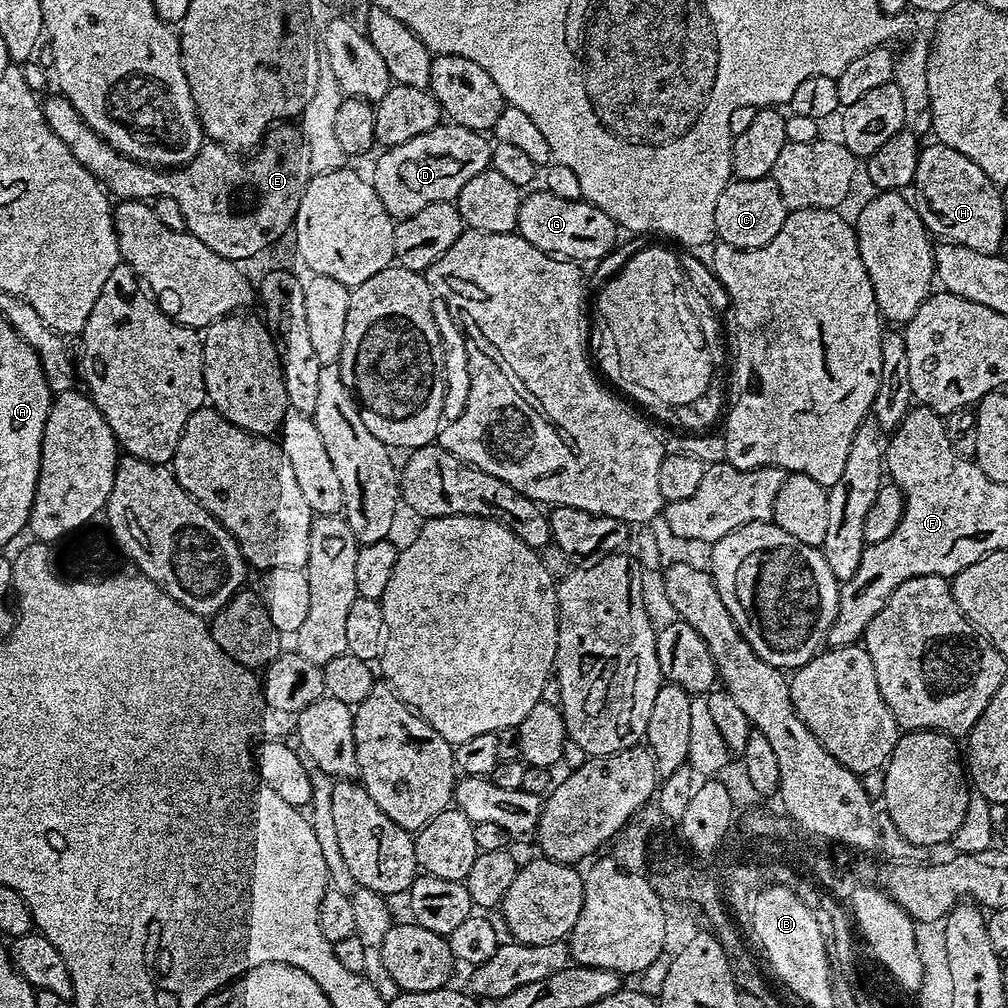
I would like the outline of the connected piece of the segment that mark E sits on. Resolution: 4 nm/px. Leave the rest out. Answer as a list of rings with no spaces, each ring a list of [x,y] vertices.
[[[53,94],[48,101],[43,101],[42,107],[50,130],[66,142],[66,150],[70,150],[117,201],[155,202],[160,196],[174,198],[174,202],[182,206],[185,229],[198,238],[198,242],[206,242],[214,254],[222,254],[222,258],[233,262],[245,262],[266,251],[287,232],[289,235],[296,223],[298,202],[302,202],[302,194],[313,175],[301,129],[291,128],[293,125],[288,122],[273,127],[259,147],[245,155],[248,156],[245,160],[240,157],[243,155],[223,144],[208,142],[185,167],[165,170],[139,164],[115,152],[64,96]]]

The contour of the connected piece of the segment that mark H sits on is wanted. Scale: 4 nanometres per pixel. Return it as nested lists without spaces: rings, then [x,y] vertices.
[[[939,142],[931,143],[921,147],[918,170],[911,182],[911,187],[916,188],[916,213],[933,237],[991,256],[997,255],[1001,251],[1000,243],[1004,240],[1001,189],[990,178],[986,178],[986,174],[982,174],[974,162],[970,162],[966,154],[958,154],[958,150],[950,150],[950,146]]]

